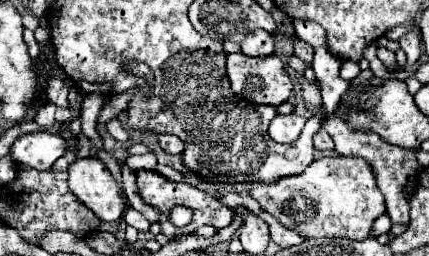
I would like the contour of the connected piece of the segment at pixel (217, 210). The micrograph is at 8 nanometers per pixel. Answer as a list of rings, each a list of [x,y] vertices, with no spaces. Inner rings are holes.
[[[140,171],[140,173],[136,173],[136,183],[138,183],[138,193],[144,199],[144,203],[154,207],[156,211],[160,211],[158,223],[162,227],[162,233],[168,239],[172,239],[176,235],[190,235],[190,233],[194,233],[202,225],[212,225],[216,229],[222,229],[222,227],[228,227],[232,223],[232,219],[234,219],[234,211],[232,209],[228,209],[226,205],[222,205],[220,201],[216,201],[208,193],[204,193],[204,191],[200,191],[200,189],[188,185],[188,183],[174,183],[174,181],[162,177],[160,173],[154,173],[154,171]],[[178,205],[184,205],[184,207],[192,209],[192,221],[186,227],[176,227],[170,221],[170,211],[174,207],[178,207]]]

